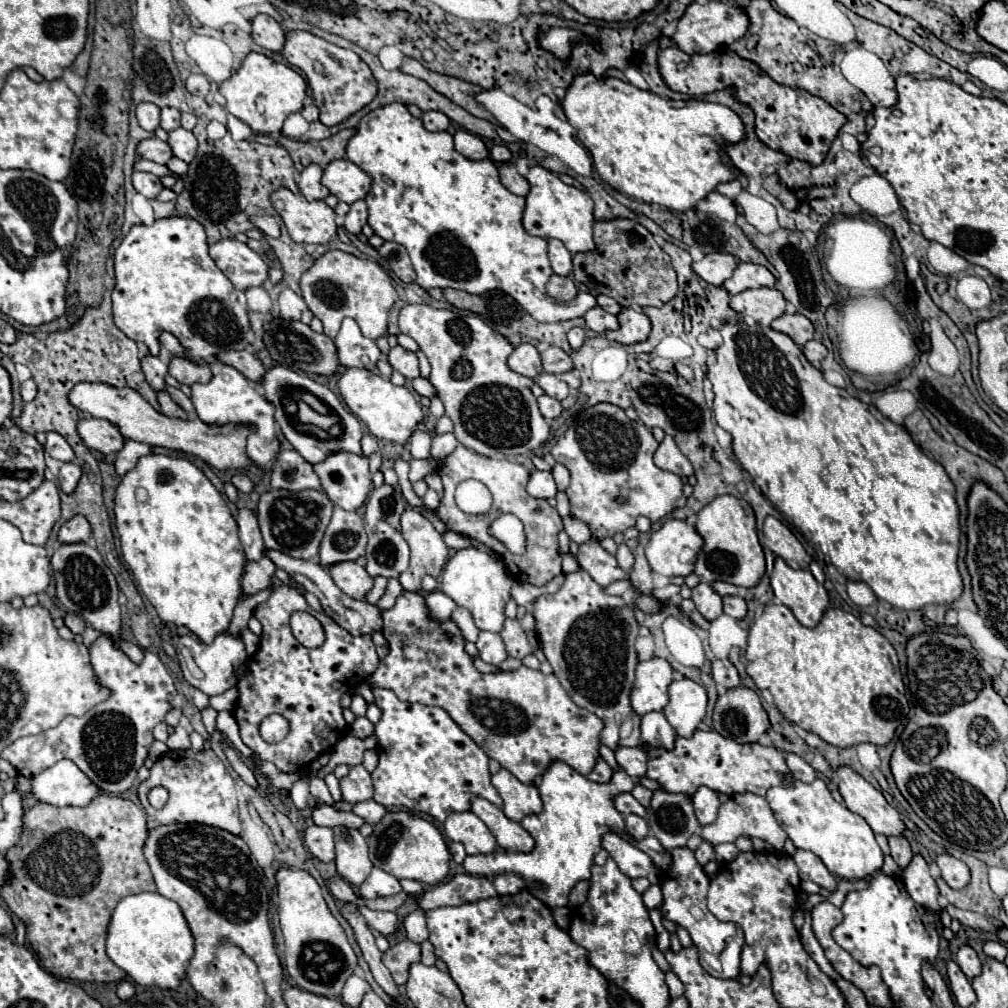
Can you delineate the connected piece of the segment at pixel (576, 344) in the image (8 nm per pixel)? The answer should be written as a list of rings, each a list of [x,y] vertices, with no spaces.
[[[575,327],[575,329],[571,329],[571,331],[567,333],[567,339],[569,339],[569,345],[571,345],[573,353],[575,353],[575,351],[581,349],[581,345],[583,345],[583,341],[585,341],[585,331],[583,331],[581,327]]]

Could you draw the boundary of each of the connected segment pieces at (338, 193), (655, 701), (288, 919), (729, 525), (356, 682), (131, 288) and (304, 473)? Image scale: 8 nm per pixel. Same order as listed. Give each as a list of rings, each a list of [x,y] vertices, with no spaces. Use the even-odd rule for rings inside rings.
[[[337,159],[325,167],[323,185],[339,201],[351,205],[359,199],[365,199],[365,195],[371,189],[371,177],[349,159]]]
[[[649,659],[637,665],[637,677],[631,691],[631,707],[643,717],[651,711],[663,711],[669,701],[667,687],[673,681],[673,669],[665,659]]]
[[[281,867],[277,873],[279,883],[279,923],[285,939],[285,971],[305,991],[339,997],[345,981],[357,967],[357,957],[339,925],[331,915],[317,881],[307,871],[293,871]]]
[[[733,495],[715,497],[697,513],[695,529],[705,541],[695,569],[703,581],[725,581],[737,587],[753,587],[761,581],[765,575],[765,557],[757,539],[753,509],[743,499],[737,499]]]
[[[279,587],[269,595],[269,601],[261,603],[255,607],[253,615],[261,621],[263,625],[263,633],[261,633],[261,643],[259,643],[259,651],[247,659],[245,665],[245,673],[243,677],[237,681],[237,689],[239,689],[239,699],[235,703],[233,709],[233,717],[239,725],[239,735],[243,739],[243,743],[253,751],[253,769],[257,769],[259,761],[271,761],[277,771],[281,773],[297,773],[303,771],[311,765],[313,759],[317,759],[321,753],[327,753],[335,747],[335,743],[341,739],[341,735],[345,735],[347,731],[347,723],[343,719],[341,713],[341,697],[343,693],[359,687],[361,683],[365,683],[365,679],[375,671],[375,667],[379,665],[379,657],[375,653],[375,645],[371,641],[371,635],[357,635],[353,637],[347,629],[339,627],[329,615],[325,615],[323,611],[313,611],[305,597],[301,593],[297,593],[293,587]],[[293,611],[307,611],[311,613],[319,623],[323,623],[323,631],[325,631],[325,645],[317,647],[317,649],[307,649],[303,647],[291,633],[289,627],[289,617]],[[271,713],[281,713],[283,717],[289,719],[289,735],[281,741],[281,743],[265,743],[259,735],[259,723],[263,721],[263,717],[271,715]]]
[[[169,217],[169,219],[157,219],[153,225],[133,225],[131,231],[125,235],[121,245],[115,251],[115,289],[113,289],[113,315],[115,315],[115,325],[133,341],[141,341],[147,345],[151,355],[159,355],[159,335],[163,331],[173,333],[179,343],[185,347],[185,357],[191,359],[193,363],[199,365],[213,365],[217,363],[217,353],[221,351],[241,351],[247,349],[251,343],[251,327],[249,327],[249,317],[247,317],[247,305],[245,305],[245,293],[235,289],[233,283],[219,271],[219,267],[213,263],[213,259],[207,253],[207,235],[201,223],[197,223],[191,217]]]
[[[281,451],[271,471],[271,487],[287,491],[321,489],[313,463],[305,461],[297,451]]]

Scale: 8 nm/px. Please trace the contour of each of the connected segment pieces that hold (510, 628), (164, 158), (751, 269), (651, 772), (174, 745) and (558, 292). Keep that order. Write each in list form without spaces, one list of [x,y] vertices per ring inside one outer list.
[[[507,619],[505,621],[505,629],[501,633],[501,639],[505,643],[505,649],[507,649],[509,657],[523,659],[525,655],[529,655],[529,653],[535,651],[531,647],[531,643],[527,641],[527,633],[523,631],[523,627],[519,625],[517,619]]]
[[[157,137],[139,141],[139,145],[137,145],[137,155],[143,157],[143,159],[149,159],[149,161],[155,161],[155,163],[163,163],[163,165],[173,157],[169,145],[167,145],[165,141],[157,139]]]
[[[739,263],[733,275],[721,285],[729,295],[737,295],[751,287],[773,287],[775,277],[761,265],[755,263]]]
[[[695,731],[691,739],[677,737],[673,751],[647,749],[647,757],[649,757],[647,777],[659,781],[661,787],[669,793],[693,795],[697,787],[707,785],[713,791],[725,793],[729,797],[745,791],[763,797],[769,787],[793,785],[793,779],[785,767],[781,751],[773,747],[763,747],[759,743],[739,745],[731,739],[721,737],[717,731]]]
[[[181,726],[175,727],[175,731],[168,737],[166,744],[170,750],[186,750],[190,748],[189,732]]]
[[[553,275],[549,279],[547,285],[547,293],[557,299],[557,301],[571,301],[577,297],[577,287],[573,283],[571,277],[561,277],[561,275]]]

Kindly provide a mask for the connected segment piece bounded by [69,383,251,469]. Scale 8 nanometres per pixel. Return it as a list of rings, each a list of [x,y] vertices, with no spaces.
[[[77,383],[69,391],[69,403],[79,411],[89,413],[91,417],[107,419],[109,423],[117,425],[119,433],[125,439],[141,441],[141,443],[149,443],[149,445],[159,445],[159,447],[183,451],[189,455],[197,455],[215,469],[243,469],[243,467],[251,465],[251,461],[245,455],[245,439],[249,435],[247,427],[239,427],[239,425],[213,427],[213,425],[205,425],[199,419],[181,421],[181,419],[165,417],[163,413],[157,413],[131,387],[117,389],[107,383]]]

